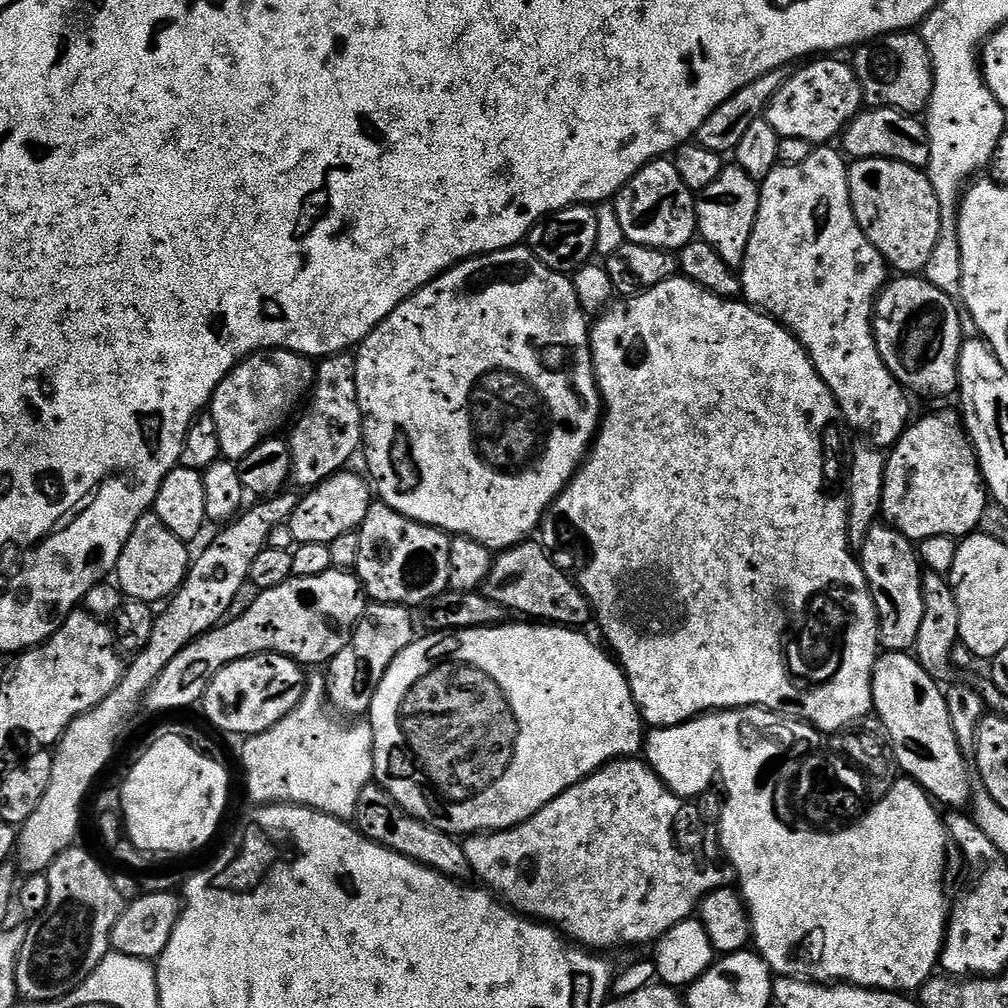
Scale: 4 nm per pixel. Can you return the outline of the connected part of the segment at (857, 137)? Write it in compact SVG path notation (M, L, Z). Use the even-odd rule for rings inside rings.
M865 107L844 129L843 140L843 151L852 160L897 160L921 170L927 169L930 162L930 138L925 121L893 108Z

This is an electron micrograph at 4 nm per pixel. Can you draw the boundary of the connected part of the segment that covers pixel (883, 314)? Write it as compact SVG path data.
M897 275L889 279L888 283L881 288L872 314L874 338L878 346L878 354L882 354L886 366L905 389L913 393L914 391L925 392L928 396L948 396L951 392L953 395L957 391L960 382L958 374L960 347L964 345L966 339L964 328L960 325L960 316L962 317L962 312L957 301L949 293L938 290L938 286L934 286L928 279L921 278L919 275Z

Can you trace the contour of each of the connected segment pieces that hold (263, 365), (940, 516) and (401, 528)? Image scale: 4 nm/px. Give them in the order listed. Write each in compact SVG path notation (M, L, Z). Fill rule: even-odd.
M265 350L248 356L240 361L232 373L216 387L212 395L210 415L218 425L218 442L223 459L239 462L250 450L254 450L264 440L269 439L284 423L289 423L288 415L297 411L296 403L303 401L311 393L316 378L316 368L307 356L299 356L297 352L283 350Z
M959 411L932 412L921 420L913 419L903 434L896 439L887 453L888 465L882 490L883 523L896 528L906 539L919 542L935 536L963 538L977 531L982 520L982 512L990 503L990 493L976 461L976 450L964 430Z
M379 502L372 503L358 531L360 545L354 571L369 601L415 606L448 591L452 545L449 533L406 518Z

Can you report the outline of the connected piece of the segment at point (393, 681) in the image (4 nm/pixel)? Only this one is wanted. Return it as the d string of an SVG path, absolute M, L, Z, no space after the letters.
M505 622L503 624L492 624L488 628L454 628L451 632L434 632L413 639L412 644L406 646L406 650L399 652L390 662L390 666L386 670L382 682L376 687L376 693L372 699L370 723L372 726L372 733L374 734L375 783L379 784L380 787L385 788L387 792L389 792L389 794L391 794L392 797L394 797L414 818L418 818L422 822L426 822L430 826L434 826L443 832L449 832L451 836L457 838L467 838L473 834L487 834L490 832L501 832L507 828L516 828L522 822L526 822L530 819L534 814L538 814L538 810L542 810L547 804L554 802L554 798L561 796L561 794L563 794L570 786L574 786L580 780L586 779L590 773L598 771L599 768L603 768L604 765L610 763L611 760L635 757L644 746L644 738L646 735L645 717L641 716L640 706L634 702L632 691L628 685L628 678L625 676L623 668L620 667L619 663L617 663L603 647L600 649L590 637L583 636L583 631L575 628L569 628L558 624L549 624L547 622L520 623L524 624L511 624L511 622Z

